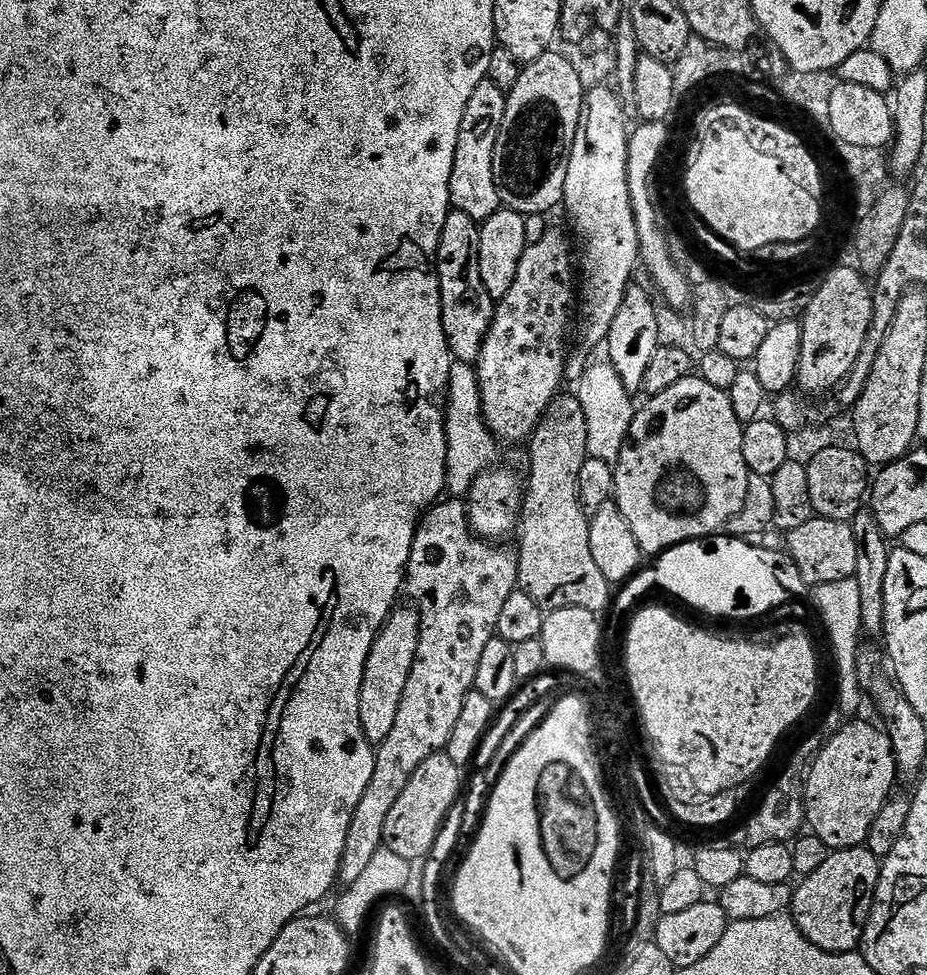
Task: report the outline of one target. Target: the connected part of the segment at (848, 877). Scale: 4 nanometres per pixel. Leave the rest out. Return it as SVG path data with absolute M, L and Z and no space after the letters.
M867 846L842 848L829 851L826 862L822 862L822 867L799 881L790 915L811 944L818 946L823 952L855 952L861 947L864 927L868 924L868 915L878 890L880 865L881 861Z

